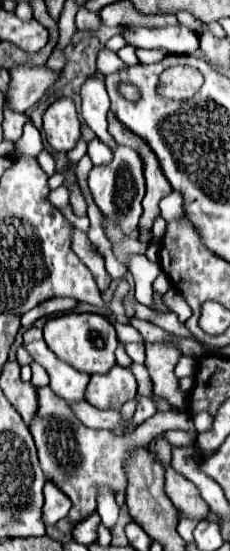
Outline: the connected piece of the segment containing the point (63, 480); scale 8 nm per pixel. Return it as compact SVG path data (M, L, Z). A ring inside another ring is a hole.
M49 386L39 388L37 392L39 392L39 410L37 410L37 418L31 424L31 434L33 434L35 444L37 444L39 462L41 462L43 472L73 502L73 508L69 512L69 518L73 522L87 518L97 508L95 496L97 496L99 486L107 484L115 492L125 490L127 478L123 472L123 462L125 462L125 458L133 446L149 444L155 436L159 436L161 432L167 432L167 430L195 430L191 416L187 412L167 410L167 412L157 412L153 418L149 418L147 422L137 426L137 430L133 434L115 436L109 430L85 428L73 416L67 402L63 398L57 398L57 394L53 394L53 390Z

